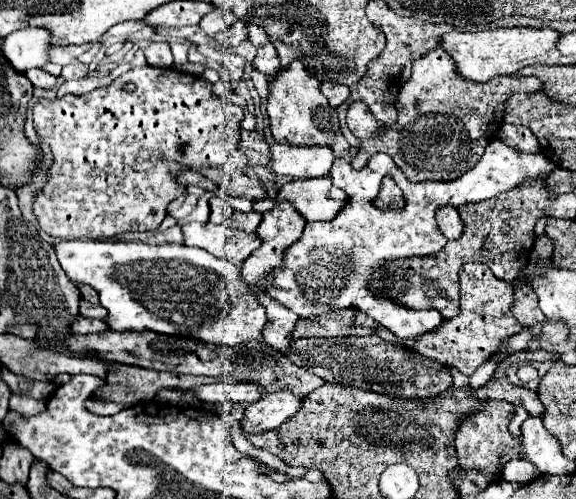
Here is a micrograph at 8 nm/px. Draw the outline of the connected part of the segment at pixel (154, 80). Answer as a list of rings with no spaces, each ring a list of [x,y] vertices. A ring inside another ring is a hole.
[[[235,47],[229,51],[220,48],[213,53],[226,53],[227,64],[232,64],[232,72],[228,73],[230,80],[225,81],[225,84],[218,81],[212,85],[202,75],[190,75],[182,71],[178,77],[178,71],[174,67],[160,69],[144,65],[126,71],[108,87],[100,87],[84,95],[66,95],[52,101],[40,99],[36,103],[34,127],[54,153],[54,165],[48,171],[50,181],[34,201],[34,215],[38,217],[42,231],[60,239],[110,239],[122,231],[158,229],[162,219],[166,217],[168,203],[180,197],[184,191],[184,187],[176,183],[176,173],[180,169],[222,167],[230,177],[224,187],[232,197],[242,197],[250,201],[260,201],[266,197],[260,181],[244,175],[248,159],[244,153],[238,151],[240,121],[244,119],[244,111],[242,107],[238,107],[239,96],[230,97],[239,80],[247,75],[243,72],[243,65],[248,73],[251,66],[238,52],[243,47]],[[128,83],[136,85],[134,91],[126,91]]]

